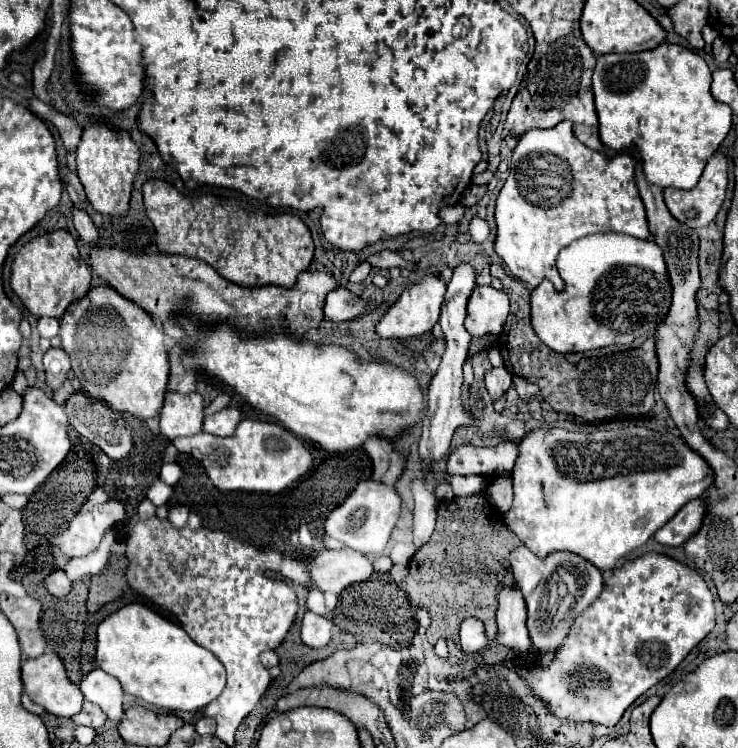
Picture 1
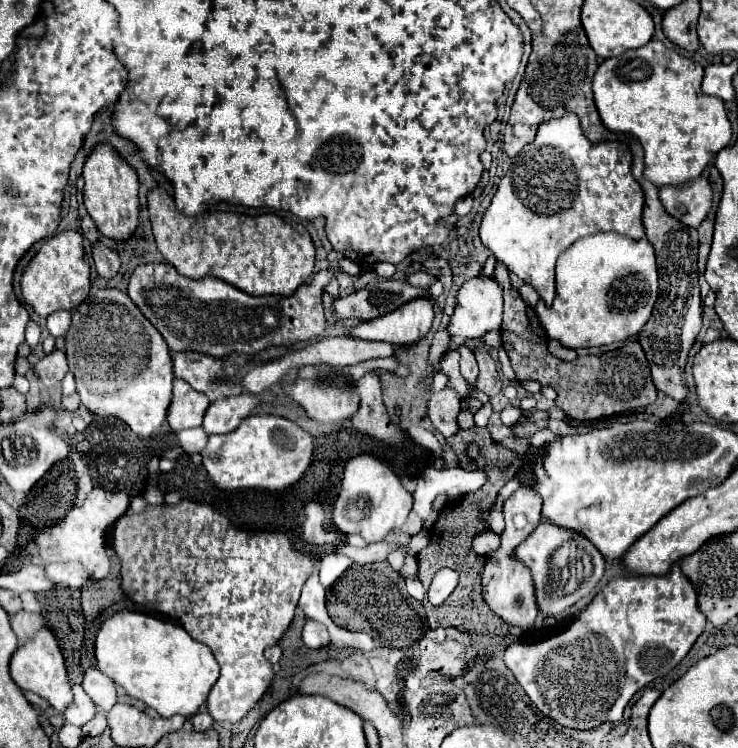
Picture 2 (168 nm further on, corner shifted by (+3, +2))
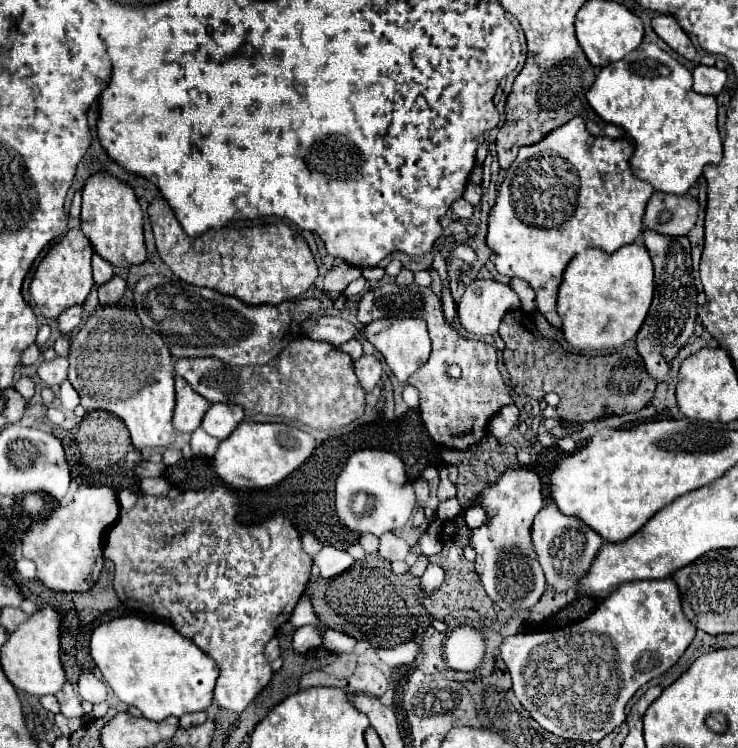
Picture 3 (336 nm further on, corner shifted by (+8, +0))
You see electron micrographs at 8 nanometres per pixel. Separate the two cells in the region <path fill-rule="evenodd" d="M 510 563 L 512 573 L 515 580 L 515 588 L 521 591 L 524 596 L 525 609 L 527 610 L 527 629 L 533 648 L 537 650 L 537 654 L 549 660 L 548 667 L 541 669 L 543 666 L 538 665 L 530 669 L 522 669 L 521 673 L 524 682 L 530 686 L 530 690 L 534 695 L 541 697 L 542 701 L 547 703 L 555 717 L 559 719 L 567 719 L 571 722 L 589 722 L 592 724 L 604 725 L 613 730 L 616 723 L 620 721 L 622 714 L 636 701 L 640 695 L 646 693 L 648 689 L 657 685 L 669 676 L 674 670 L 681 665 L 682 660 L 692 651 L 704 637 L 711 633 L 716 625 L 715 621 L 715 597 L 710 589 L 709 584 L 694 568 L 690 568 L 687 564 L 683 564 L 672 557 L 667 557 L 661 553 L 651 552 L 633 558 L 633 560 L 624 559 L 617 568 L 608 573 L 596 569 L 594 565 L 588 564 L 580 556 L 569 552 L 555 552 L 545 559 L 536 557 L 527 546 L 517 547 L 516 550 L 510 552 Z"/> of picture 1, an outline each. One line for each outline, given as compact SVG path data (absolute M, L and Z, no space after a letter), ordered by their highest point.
M524 544L510 552L510 563L515 588L524 596L527 629L533 648L543 658L546 658L545 655L548 655L548 660L554 658L569 637L576 618L588 609L603 591L605 573L574 553L555 552L545 559L539 559Z
M651 552L633 558L633 560L624 559L617 568L608 573L603 580L603 591L598 599L588 607L584 612L580 613L576 618L575 624L572 624L571 633L564 641L559 653L554 658L549 659L548 667L541 669L543 666L538 665L530 669L522 669L521 673L524 682L530 686L530 690L534 695L541 697L542 701L547 703L555 717L559 719L567 719L571 722L589 722L592 724L604 725L613 730L616 723L620 721L622 714L636 701L640 695L646 693L648 689L657 685L669 676L674 670L681 665L682 660L692 651L704 637L711 633L716 625L715 621L715 594L710 589L709 584L694 568L690 568L687 564L683 564L672 557L667 557L661 553Z

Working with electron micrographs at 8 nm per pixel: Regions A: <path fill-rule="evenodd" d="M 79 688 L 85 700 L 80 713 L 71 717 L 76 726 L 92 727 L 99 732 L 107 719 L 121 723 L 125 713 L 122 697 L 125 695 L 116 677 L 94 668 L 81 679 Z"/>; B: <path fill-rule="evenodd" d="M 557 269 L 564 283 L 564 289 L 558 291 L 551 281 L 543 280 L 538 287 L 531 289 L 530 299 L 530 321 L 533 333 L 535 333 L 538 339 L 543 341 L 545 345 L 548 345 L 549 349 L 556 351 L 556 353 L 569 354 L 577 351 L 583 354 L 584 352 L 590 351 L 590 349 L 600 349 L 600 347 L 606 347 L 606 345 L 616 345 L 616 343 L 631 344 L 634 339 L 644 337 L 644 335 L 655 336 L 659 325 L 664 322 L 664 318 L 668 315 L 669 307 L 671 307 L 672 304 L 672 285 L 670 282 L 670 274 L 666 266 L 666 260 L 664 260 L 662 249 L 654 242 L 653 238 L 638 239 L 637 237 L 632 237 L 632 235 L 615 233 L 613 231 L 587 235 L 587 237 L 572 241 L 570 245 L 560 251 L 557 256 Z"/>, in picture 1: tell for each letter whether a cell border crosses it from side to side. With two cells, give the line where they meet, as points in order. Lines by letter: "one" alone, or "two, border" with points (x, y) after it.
A: two, border (85, 700), (94, 703), (107, 718)
B: one

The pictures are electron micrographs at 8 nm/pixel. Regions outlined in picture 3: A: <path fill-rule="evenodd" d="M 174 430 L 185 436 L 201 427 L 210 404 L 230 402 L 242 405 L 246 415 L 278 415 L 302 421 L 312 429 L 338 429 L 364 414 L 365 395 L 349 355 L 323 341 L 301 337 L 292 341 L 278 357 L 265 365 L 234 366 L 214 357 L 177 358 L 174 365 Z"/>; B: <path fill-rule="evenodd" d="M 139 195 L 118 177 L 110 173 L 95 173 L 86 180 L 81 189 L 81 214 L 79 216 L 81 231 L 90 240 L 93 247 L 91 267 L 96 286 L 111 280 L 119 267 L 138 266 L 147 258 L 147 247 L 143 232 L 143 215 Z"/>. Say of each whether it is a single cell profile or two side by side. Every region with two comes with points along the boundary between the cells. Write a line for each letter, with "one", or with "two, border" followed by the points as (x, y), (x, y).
A: two, border (175, 376), (181, 376), (196, 392), (211, 403)
B: two, border (93, 250), (98, 252), (117, 269)

